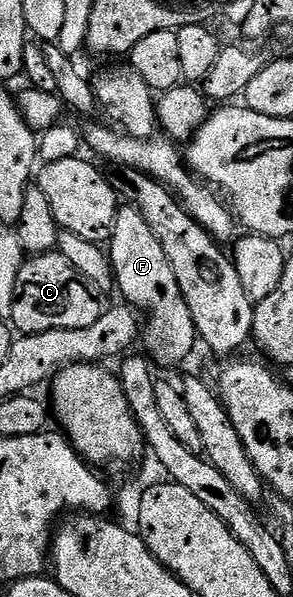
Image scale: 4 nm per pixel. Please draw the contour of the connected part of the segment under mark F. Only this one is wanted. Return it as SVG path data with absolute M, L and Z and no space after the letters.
M125 204L118 209L107 253L113 266L116 289L121 289L125 297L122 299L134 310L149 316L143 324L144 353L158 367L173 366L183 361L192 352L193 345L198 345L197 329L187 308L187 300L179 288L179 280L175 280L175 272L167 260L167 252L163 252L163 244L155 240L155 232L151 232L147 220L143 220L133 206Z

